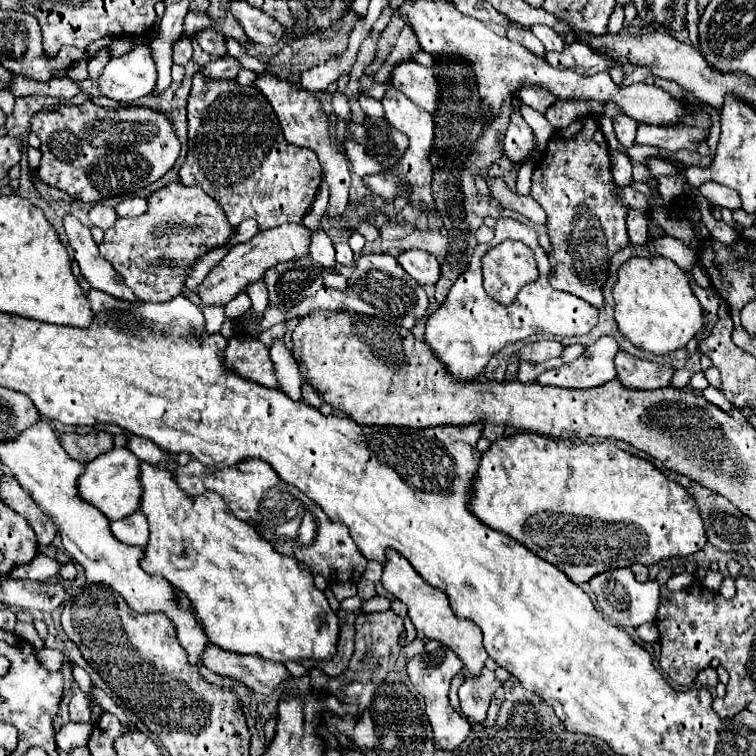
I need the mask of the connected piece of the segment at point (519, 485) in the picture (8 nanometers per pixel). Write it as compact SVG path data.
M517 432L513 436L503 436L495 442L491 442L489 450L481 456L479 468L477 468L477 478L471 480L471 498L469 498L469 512L473 512L473 516L479 518L479 522L487 524L489 528L507 534L509 538L517 540L519 544L525 544L535 556L551 562L553 566L557 566L559 570L563 570L575 584L583 584L589 582L593 576L613 570L613 568L627 568L629 564L643 564L643 566L651 566L659 560L665 558L673 558L673 556L689 556L693 552L699 552L705 542L705 528L703 528L703 520L699 516L699 508L695 504L695 500L691 500L691 496L687 494L687 490L665 478L649 460L637 458L629 452L623 452L619 448L615 448L611 442L597 442L597 444L587 444L587 442L579 442L579 440L565 440L565 438L547 438L535 432Z

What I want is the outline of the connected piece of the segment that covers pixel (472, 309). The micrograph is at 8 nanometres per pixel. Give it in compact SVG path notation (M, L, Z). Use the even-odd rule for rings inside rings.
M499 218L495 226L495 238L489 244L479 244L475 248L467 270L455 280L445 302L427 318L425 342L455 380L475 380L487 366L487 360L499 348L511 344L511 340L515 338L531 334L551 334L556 337L581 336L589 333L595 324L597 324L597 308L593 308L591 304L569 292L559 292L551 288L549 260L545 250L537 242L537 232L531 226L525 226L517 220ZM505 238L521 240L523 244L527 244L533 250L539 268L539 278L523 286L509 306L495 302L485 292L481 276L481 256L493 246L501 244Z

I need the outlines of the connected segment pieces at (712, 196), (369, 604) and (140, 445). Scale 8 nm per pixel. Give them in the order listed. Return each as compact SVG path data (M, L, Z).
M705 182L705 184L701 184L699 190L709 202L713 202L721 208L731 208L731 210L739 208L739 194L731 188L725 188L717 182Z
M373 596L371 600L361 604L361 612L387 612L389 610L389 600L383 596Z
M131 436L127 448L129 448L139 460L149 462L149 464L157 464L157 462L165 460L165 454L159 450L159 446L155 446L155 444L153 444L151 440L147 440L147 438Z

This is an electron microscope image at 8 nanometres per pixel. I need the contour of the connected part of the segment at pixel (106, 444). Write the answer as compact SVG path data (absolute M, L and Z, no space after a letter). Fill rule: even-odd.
M101 430L101 432L91 432L87 436L79 436L79 434L71 432L71 434L61 436L61 446L73 460L87 464L93 458L97 458L99 454L113 448L113 434Z

